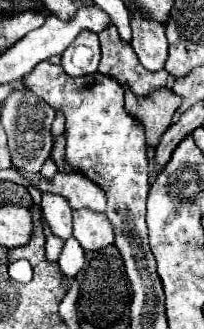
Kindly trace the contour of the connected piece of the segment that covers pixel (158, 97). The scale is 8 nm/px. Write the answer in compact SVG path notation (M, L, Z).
M125 89L125 109L137 117L145 125L147 145L155 147L161 135L171 125L175 109L181 105L183 97L173 93L171 89L155 89L149 97L133 97L129 89Z

